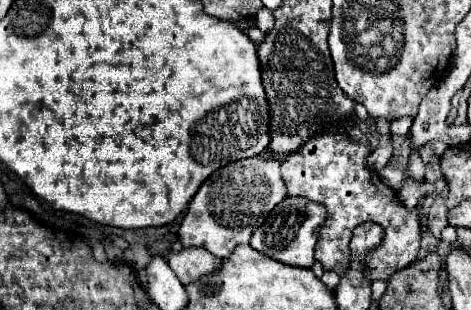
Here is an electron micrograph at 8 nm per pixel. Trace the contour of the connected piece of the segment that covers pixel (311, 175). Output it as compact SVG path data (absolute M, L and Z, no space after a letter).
M341 126L331 128L331 130L323 132L323 136L313 136L311 140L307 140L307 144L303 144L303 148L299 148L299 152L295 152L287 158L281 158L281 176L287 186L287 196L303 196L307 200L313 200L315 204L323 204L327 210L327 218L325 218L321 236L315 246L315 260L323 264L323 270L331 270L331 272L343 276L347 272L347 268L351 266L351 248L349 248L351 240L345 240L345 238L353 236L355 226L365 224L365 222L375 222L383 228L383 240L379 246L375 246L375 250L371 250L367 254L365 270L367 270L369 280L389 280L391 274L395 274L399 268L407 268L407 264L411 264L411 260L417 258L419 246L421 246L421 230L419 230L417 212L415 210L409 212L399 202L397 192L393 188L389 188L387 184L383 184L383 180L373 170L369 170L367 156L371 154L371 150L373 148L369 144L355 142Z

